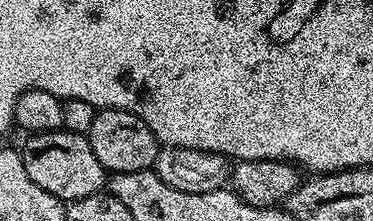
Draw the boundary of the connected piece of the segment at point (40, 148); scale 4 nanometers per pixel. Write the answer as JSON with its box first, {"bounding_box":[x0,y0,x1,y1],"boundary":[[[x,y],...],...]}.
{"bounding_box":[20,130,108,202],"boundary":[[[65,130],[35,132],[25,139],[26,145],[20,148],[24,170],[28,170],[28,178],[32,178],[40,190],[48,190],[48,194],[63,202],[88,198],[103,191],[108,180],[107,170],[100,166],[100,158],[96,158],[89,139],[83,133]]]}

